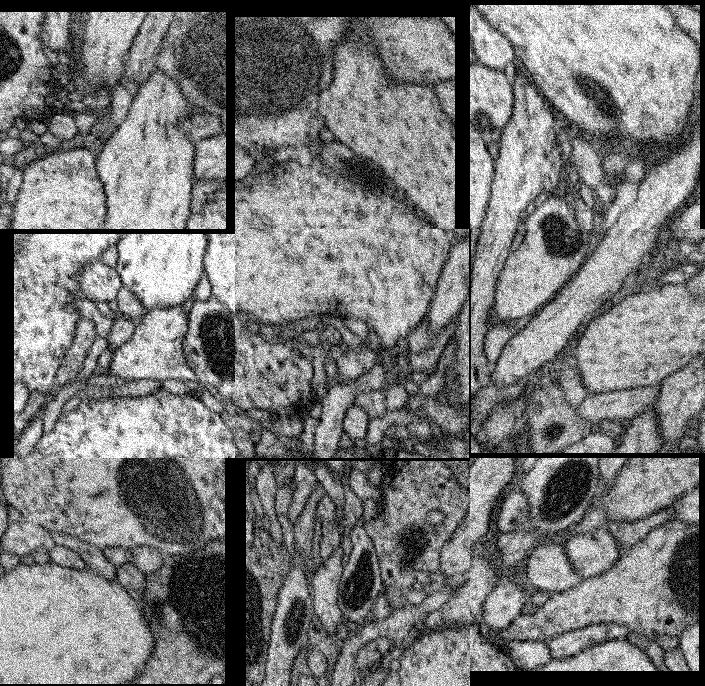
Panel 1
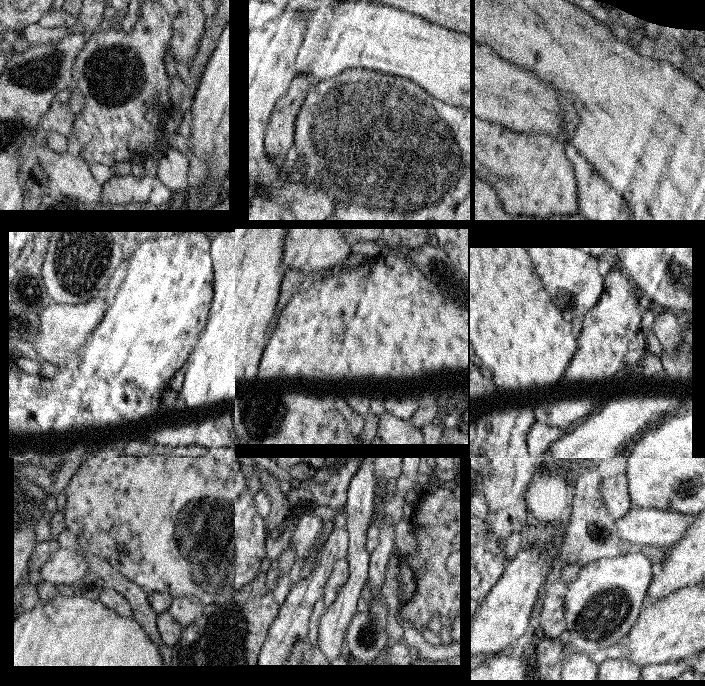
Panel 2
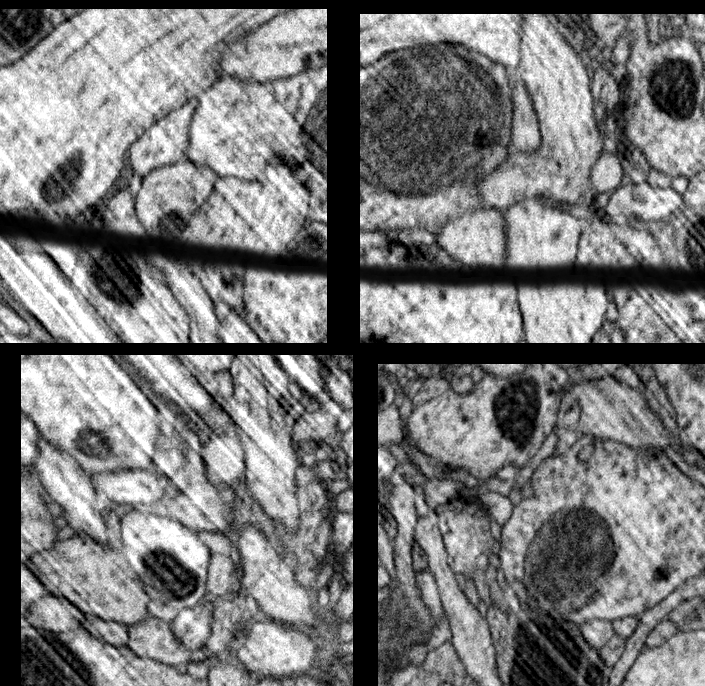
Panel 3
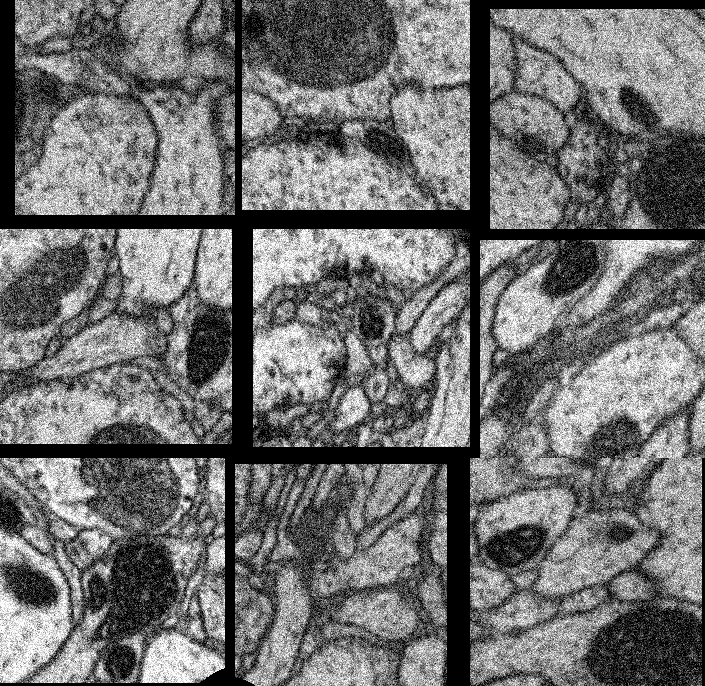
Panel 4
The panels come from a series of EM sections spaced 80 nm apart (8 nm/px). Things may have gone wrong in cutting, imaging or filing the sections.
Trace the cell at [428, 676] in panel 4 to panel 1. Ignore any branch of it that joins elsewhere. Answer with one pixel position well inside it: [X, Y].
[506, 601]

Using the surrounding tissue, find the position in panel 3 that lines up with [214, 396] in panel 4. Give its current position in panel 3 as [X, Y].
[507, 468]

